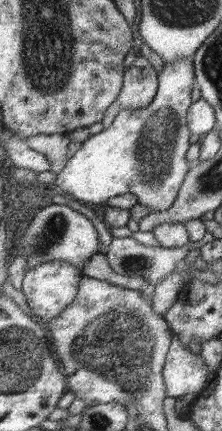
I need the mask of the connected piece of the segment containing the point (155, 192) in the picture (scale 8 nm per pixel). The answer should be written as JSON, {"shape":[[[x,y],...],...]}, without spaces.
{"shape":[[[190,57],[180,58],[174,62],[165,62],[165,67],[159,70],[159,91],[155,99],[146,108],[126,108],[123,111],[119,111],[116,114],[115,122],[108,130],[103,130],[100,133],[91,135],[88,139],[84,141],[82,148],[76,151],[76,153],[70,157],[68,164],[64,167],[62,172],[57,173],[57,179],[54,181],[52,186],[60,186],[64,190],[64,194],[70,198],[78,200],[80,203],[88,204],[102,204],[102,202],[107,202],[110,198],[115,196],[122,196],[123,194],[134,194],[138,197],[139,204],[144,204],[144,206],[149,206],[152,211],[162,212],[167,211],[168,208],[172,206],[176,198],[179,196],[179,190],[182,186],[184,179],[187,176],[190,166],[188,166],[188,161],[186,160],[186,150],[190,146],[188,138],[190,138],[190,131],[188,126],[186,126],[186,114],[190,110],[192,104],[192,98],[190,98],[190,92],[192,92],[192,84],[194,84],[194,70],[195,63]]]}

